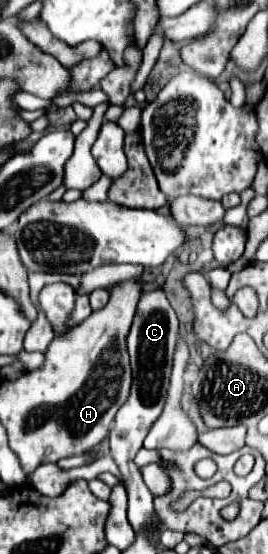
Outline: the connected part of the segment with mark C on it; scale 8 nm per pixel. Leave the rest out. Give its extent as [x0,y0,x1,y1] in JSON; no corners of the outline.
[110,288,178,530]

